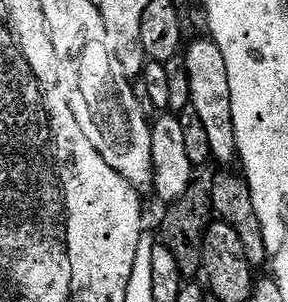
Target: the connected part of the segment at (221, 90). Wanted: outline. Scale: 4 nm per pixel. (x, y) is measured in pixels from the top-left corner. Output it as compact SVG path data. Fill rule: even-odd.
M214 40L206 41L195 42L192 46L190 43L185 50L187 75L191 80L190 109L195 110L194 117L203 125L205 132L209 132L212 159L220 158L223 162L233 160L235 162L240 151L238 140L235 138L234 114L231 111L229 72L225 66L225 56L221 56L221 48L217 48Z

